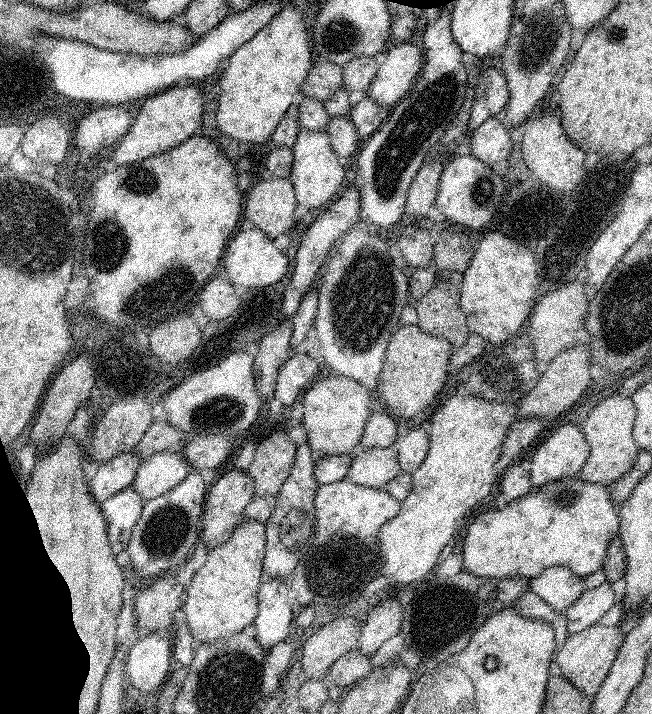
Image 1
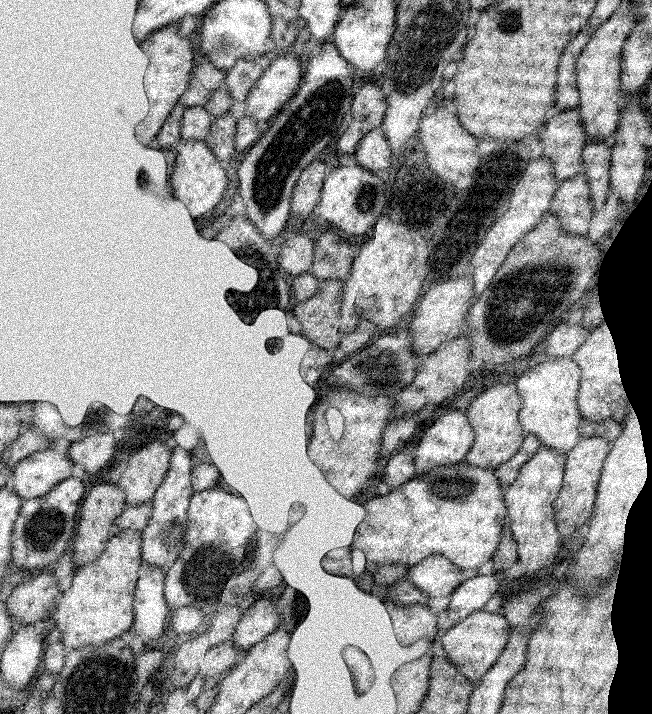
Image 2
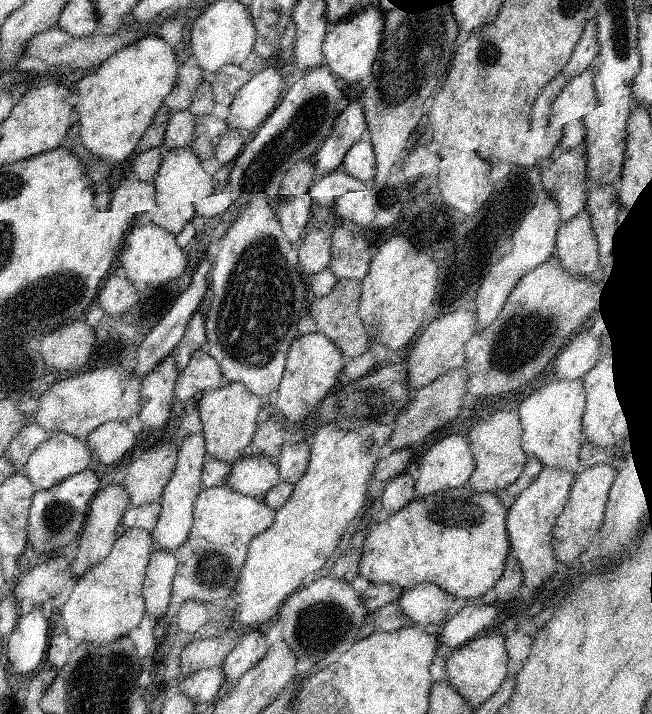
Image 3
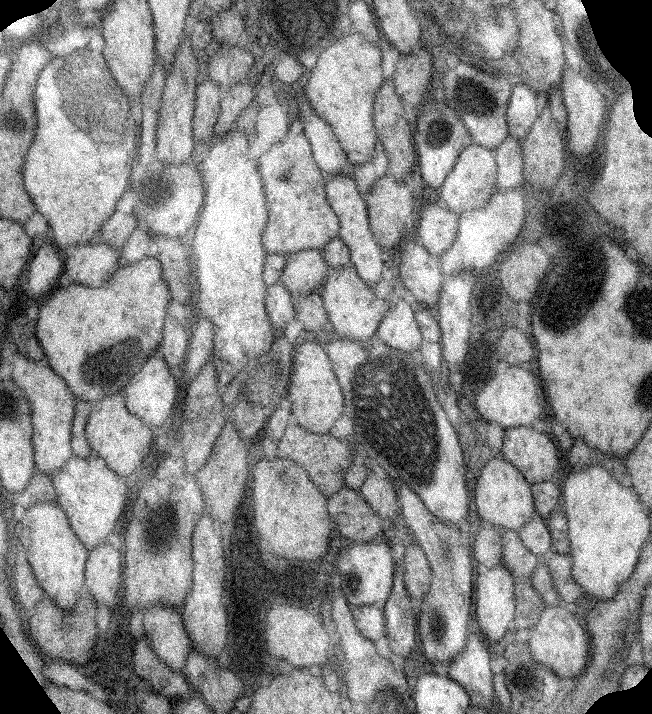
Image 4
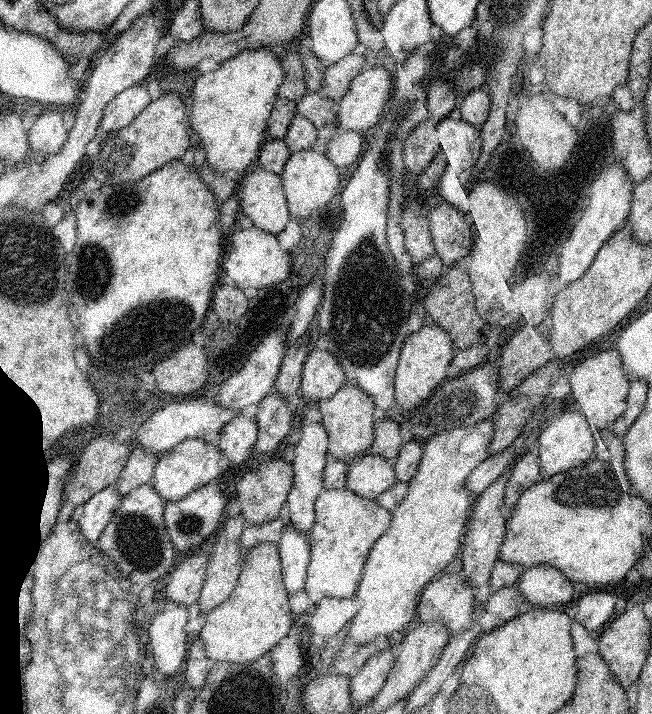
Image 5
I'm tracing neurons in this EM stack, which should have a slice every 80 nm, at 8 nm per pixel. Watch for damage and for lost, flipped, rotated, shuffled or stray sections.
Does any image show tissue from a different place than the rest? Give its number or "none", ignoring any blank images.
none

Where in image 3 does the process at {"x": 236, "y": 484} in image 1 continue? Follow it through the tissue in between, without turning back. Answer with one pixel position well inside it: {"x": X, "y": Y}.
{"x": 101, "y": 530}

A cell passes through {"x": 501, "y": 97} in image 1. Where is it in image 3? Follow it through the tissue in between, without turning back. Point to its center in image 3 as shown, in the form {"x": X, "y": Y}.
{"x": 352, "y": 123}

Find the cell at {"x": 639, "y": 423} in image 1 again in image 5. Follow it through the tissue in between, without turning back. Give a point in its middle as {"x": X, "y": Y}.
{"x": 651, "y": 347}

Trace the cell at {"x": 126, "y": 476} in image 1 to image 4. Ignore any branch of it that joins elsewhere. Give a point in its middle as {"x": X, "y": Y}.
{"x": 520, "y": 113}

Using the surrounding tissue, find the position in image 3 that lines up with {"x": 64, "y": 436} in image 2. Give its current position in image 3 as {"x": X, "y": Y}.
{"x": 77, "y": 429}

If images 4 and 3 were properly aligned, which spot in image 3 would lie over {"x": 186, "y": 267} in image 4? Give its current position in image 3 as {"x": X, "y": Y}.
{"x": 343, "y": 547}

